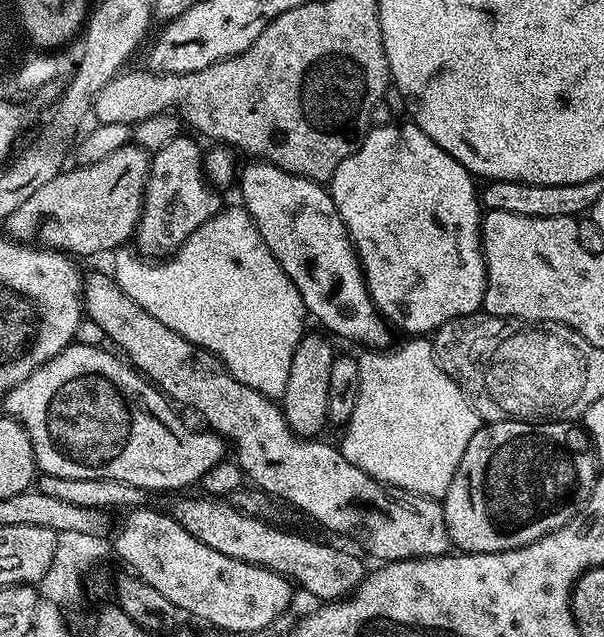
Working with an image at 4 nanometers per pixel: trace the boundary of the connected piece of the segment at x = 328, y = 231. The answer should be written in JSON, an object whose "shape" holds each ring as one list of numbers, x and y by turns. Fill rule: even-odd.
{"shape":[[253,159,248,163,239,173,240,204,263,235,263,243,275,255,279,267,295,283,306,314,334,338,346,337,373,351,390,348,391,326,368,293,361,261,330,190,320,181,288,173,269,161]]}

